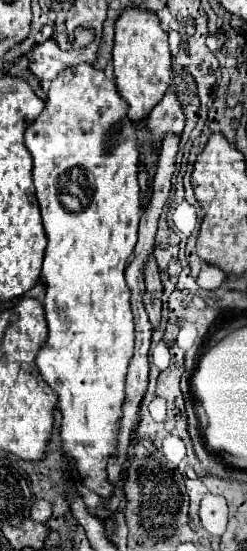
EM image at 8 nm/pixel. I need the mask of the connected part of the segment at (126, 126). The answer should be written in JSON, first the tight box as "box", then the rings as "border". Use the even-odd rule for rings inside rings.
{"box":[24,63,140,499],"border":[[[82,63],[70,73],[58,75],[58,79],[50,85],[44,111],[24,135],[24,145],[34,159],[32,181],[48,239],[42,265],[42,279],[46,281],[44,309],[48,321],[48,341],[36,357],[36,365],[42,379],[58,393],[64,455],[76,461],[84,485],[94,489],[102,499],[110,497],[112,493],[112,487],[106,483],[106,461],[112,453],[116,453],[118,419],[124,401],[124,377],[134,349],[130,291],[124,281],[124,269],[136,245],[140,219],[140,143],[136,137],[138,125],[128,119],[126,109],[128,105],[120,97],[116,81],[108,79],[108,75],[96,69],[92,63]],[[76,167],[92,173],[94,177],[94,193],[86,205],[74,205],[74,197],[62,183],[62,177],[70,175],[70,171]]]}

